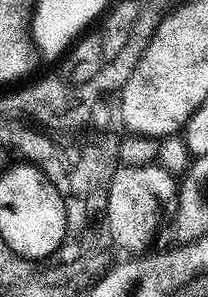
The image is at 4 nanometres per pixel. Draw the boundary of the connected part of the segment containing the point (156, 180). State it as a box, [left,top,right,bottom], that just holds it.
[107,164,177,254]

